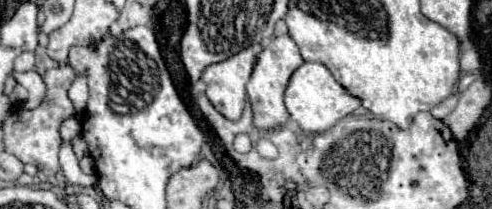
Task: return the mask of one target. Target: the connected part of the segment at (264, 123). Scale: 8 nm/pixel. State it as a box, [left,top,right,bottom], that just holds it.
[246,19,304,131]

